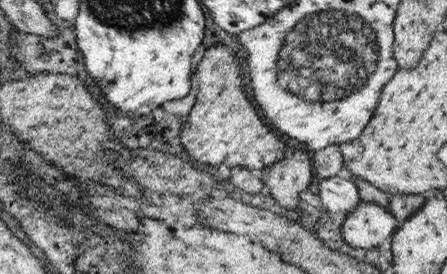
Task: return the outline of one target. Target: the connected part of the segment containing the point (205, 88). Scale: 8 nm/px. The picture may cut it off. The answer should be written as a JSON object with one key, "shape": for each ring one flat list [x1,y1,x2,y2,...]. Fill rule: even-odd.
{"shape":[[213,45,205,55,197,56,192,72,197,94,191,111,181,119,179,141,196,165,223,166,225,169,243,167,258,172,281,161,285,145,279,132,269,129,247,100,237,60,233,50,225,45]]}

